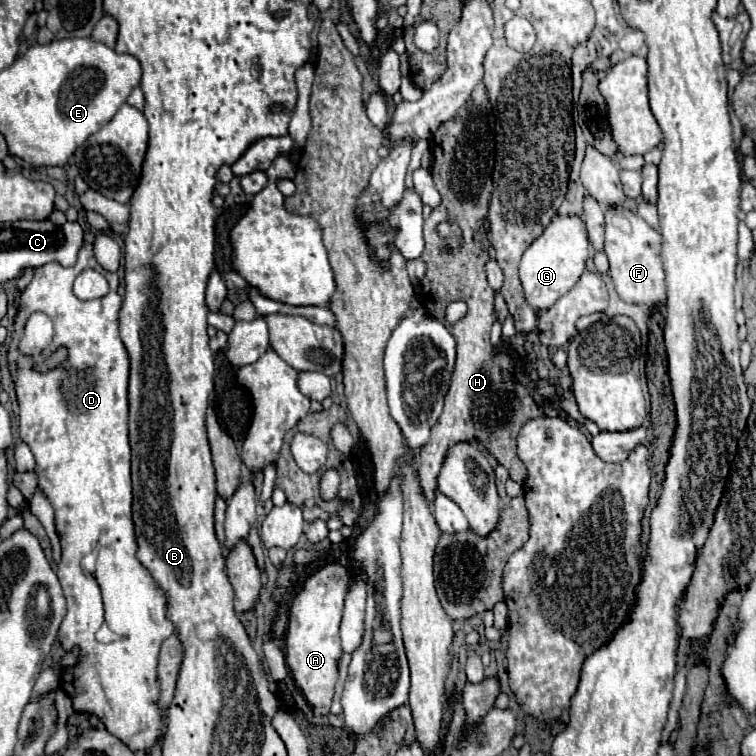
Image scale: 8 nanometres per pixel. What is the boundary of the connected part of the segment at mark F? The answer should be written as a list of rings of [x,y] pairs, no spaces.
[[[624,205],[606,207],[606,237],[604,251],[610,261],[610,277],[622,301],[626,303],[642,303],[646,307],[664,305],[666,301],[666,285],[664,285],[664,267],[660,259],[660,243],[662,237],[644,219],[632,213]]]

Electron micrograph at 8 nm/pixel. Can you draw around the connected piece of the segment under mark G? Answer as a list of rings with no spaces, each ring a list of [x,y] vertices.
[[[554,217],[544,233],[524,251],[520,261],[520,281],[524,287],[526,303],[536,311],[550,309],[550,305],[554,305],[574,287],[586,269],[588,255],[590,247],[584,221],[580,217]]]

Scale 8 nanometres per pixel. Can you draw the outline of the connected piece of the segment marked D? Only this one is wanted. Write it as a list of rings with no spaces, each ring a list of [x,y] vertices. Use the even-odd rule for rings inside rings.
[[[82,245],[80,249],[80,255],[78,255],[78,261],[74,267],[62,267],[60,263],[48,263],[44,267],[38,267],[34,271],[34,277],[30,281],[30,285],[22,291],[22,307],[16,315],[16,329],[14,329],[14,339],[12,339],[12,345],[10,345],[10,351],[8,351],[8,359],[10,359],[10,365],[12,367],[12,375],[14,375],[14,385],[16,385],[16,395],[18,395],[18,403],[20,403],[20,437],[22,441],[32,449],[34,457],[36,457],[36,473],[38,473],[38,489],[42,489],[46,493],[46,497],[50,499],[54,511],[56,511],[56,531],[60,535],[60,543],[62,543],[62,561],[58,565],[58,579],[60,579],[60,585],[62,585],[62,591],[64,591],[64,599],[66,599],[66,605],[68,605],[68,613],[60,625],[60,631],[58,631],[58,639],[62,643],[62,647],[78,647],[80,649],[80,663],[72,669],[68,669],[62,679],[60,679],[60,687],[68,693],[68,697],[72,699],[74,703],[74,709],[76,711],[84,711],[84,713],[92,713],[96,715],[104,725],[106,729],[118,737],[122,743],[126,743],[132,751],[148,751],[158,739],[160,739],[160,731],[164,729],[166,725],[166,719],[162,717],[160,713],[160,705],[158,705],[158,683],[156,683],[156,667],[158,667],[158,651],[160,651],[161,644],[174,633],[174,625],[170,620],[166,620],[166,593],[156,585],[156,581],[150,577],[150,573],[146,571],[146,567],[136,559],[136,537],[134,537],[134,523],[132,523],[132,483],[130,483],[130,443],[128,443],[128,353],[124,349],[124,343],[118,335],[118,311],[120,311],[120,305],[122,305],[122,299],[120,295],[116,293],[118,289],[118,275],[116,273],[110,273],[106,269],[102,269],[98,265],[98,261],[94,259],[94,251],[92,251],[92,245]],[[84,265],[92,265],[96,271],[100,271],[108,283],[110,283],[110,293],[104,297],[104,299],[94,299],[94,301],[80,301],[74,293],[72,293],[72,283],[76,279],[76,275],[84,269]],[[32,311],[42,311],[46,313],[52,321],[54,321],[54,339],[52,343],[38,355],[38,357],[26,357],[18,351],[18,331],[24,329],[24,323],[26,323],[26,313],[32,313]],[[60,345],[66,345],[68,349],[68,363],[62,365],[62,367],[56,367],[56,369],[50,369],[48,373],[36,373],[32,371],[32,365],[44,361],[48,355],[52,355],[52,351],[56,351]],[[98,547],[98,569],[94,573],[94,579],[92,577],[84,577],[82,573],[82,567],[80,567],[80,561],[86,553],[94,551]],[[102,621],[118,635],[122,635],[126,641],[122,643],[98,643],[94,633],[98,631],[98,627],[102,625]]]

